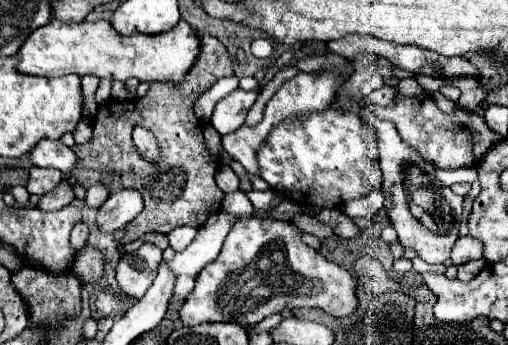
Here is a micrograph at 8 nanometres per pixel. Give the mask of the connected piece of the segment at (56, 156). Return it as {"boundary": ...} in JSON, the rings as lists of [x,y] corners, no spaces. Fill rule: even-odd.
{"boundary":[[[41,139],[33,151],[29,151],[29,161],[37,167],[55,167],[59,169],[67,181],[71,179],[71,171],[75,169],[77,157],[75,153],[65,147],[61,141],[51,141],[51,139]]]}

